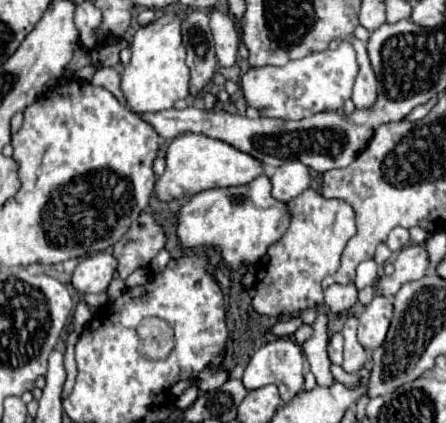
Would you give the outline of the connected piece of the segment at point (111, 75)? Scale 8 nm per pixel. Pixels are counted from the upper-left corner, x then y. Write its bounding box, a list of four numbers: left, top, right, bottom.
[92,68,126,104]

